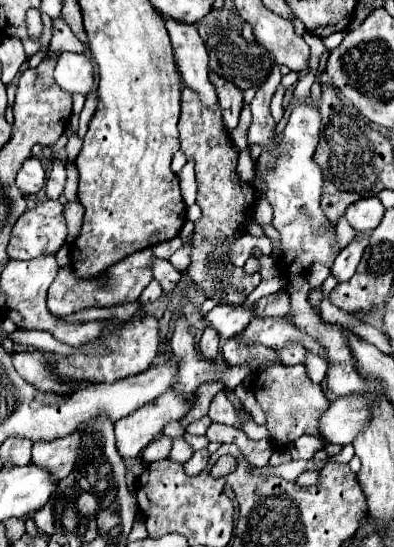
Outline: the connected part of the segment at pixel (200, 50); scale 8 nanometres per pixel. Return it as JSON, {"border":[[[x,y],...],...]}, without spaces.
{"border":[[[167,17],[167,31],[175,49],[175,63],[183,83],[193,91],[199,91],[205,107],[215,105],[217,95],[215,87],[209,83],[207,49],[201,35],[197,33],[197,27],[183,25],[183,21],[171,21],[171,17]]]}

